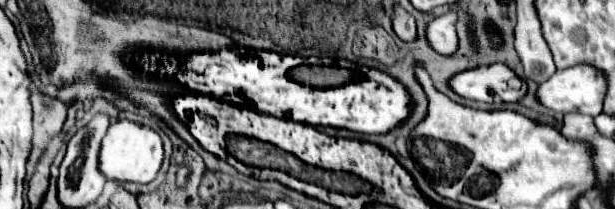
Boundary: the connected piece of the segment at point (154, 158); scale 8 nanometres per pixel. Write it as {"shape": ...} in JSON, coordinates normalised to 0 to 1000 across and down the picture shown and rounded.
{"shape":[[[190,579],[177,608],[174,646],[164,675],[161,713],[161,818],[174,866],[197,866],[197,876],[229,876],[239,885],[255,847],[255,818],[265,780],[265,684],[262,656],[216,579]]]}

